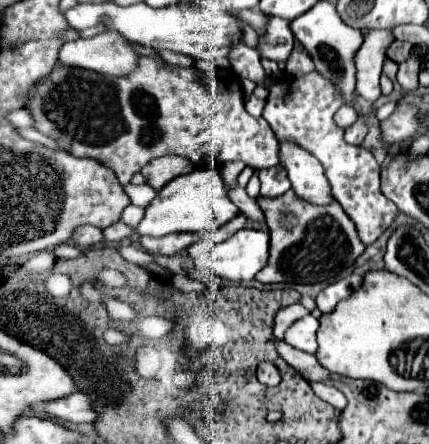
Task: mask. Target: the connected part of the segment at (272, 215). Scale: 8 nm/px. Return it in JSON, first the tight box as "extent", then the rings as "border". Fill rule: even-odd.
{"extent":[256,191,364,285],"border":[[[288,191],[276,199],[258,197],[258,203],[266,215],[270,231],[270,257],[264,269],[256,273],[256,281],[264,285],[316,283],[334,279],[364,251],[364,243],[360,243],[354,223],[338,203],[310,205],[308,201],[294,197],[294,191]]]}

